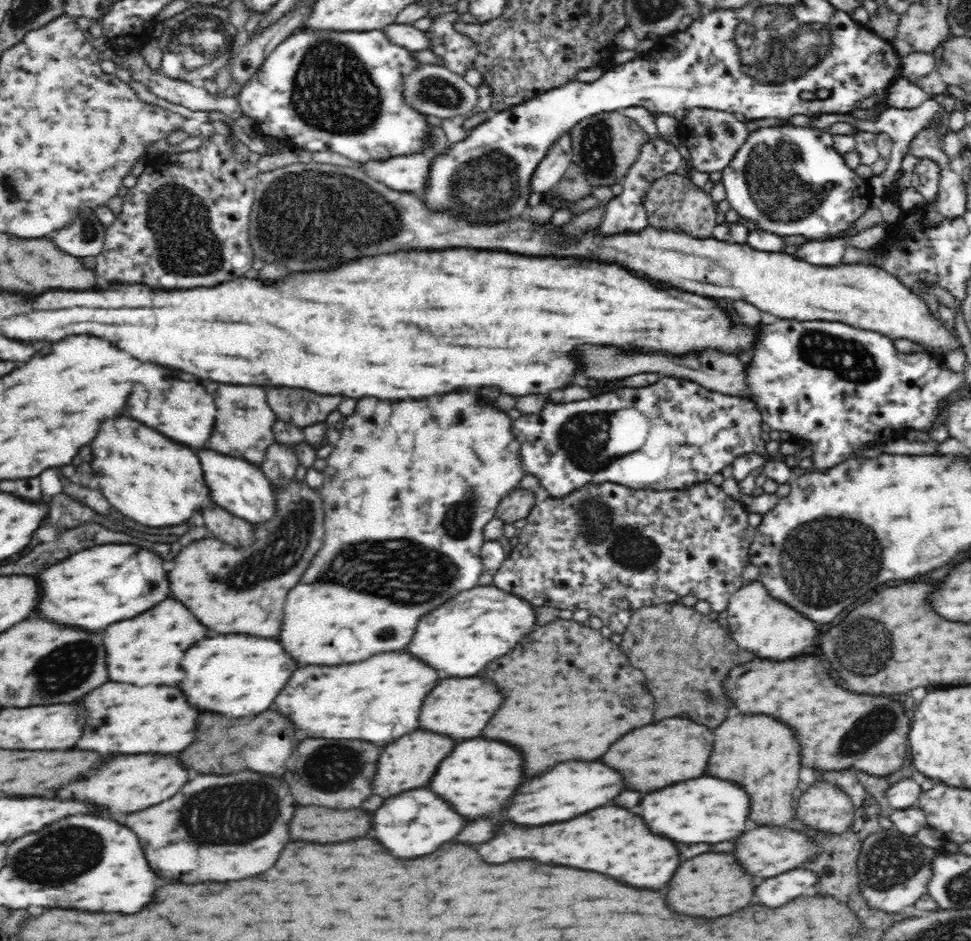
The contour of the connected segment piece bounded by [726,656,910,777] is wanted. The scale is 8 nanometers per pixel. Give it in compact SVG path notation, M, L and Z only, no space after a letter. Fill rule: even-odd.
M798 656L798 658L788 660L788 662L756 662L756 660L751 660L750 662L742 663L741 665L734 666L732 670L728 672L726 688L728 688L728 692L730 692L727 700L736 702L742 712L770 714L770 716L774 716L774 718L778 718L778 720L788 722L790 726L794 726L794 730L798 732L800 744L804 746L804 748L802 748L802 762L804 762L804 766L830 768L830 770L844 770L854 767L857 771L865 772L870 776L887 777L889 774L902 768L904 758L906 758L906 754L908 754L908 726L910 726L910 718L906 716L904 706L902 706L898 700L892 700L892 698L886 698L886 696L868 696L868 694L856 694L856 692L844 690L842 686L838 686L838 684L834 682L834 678L828 674L828 670L826 670L826 666L822 664L822 660L816 658L816 656Z

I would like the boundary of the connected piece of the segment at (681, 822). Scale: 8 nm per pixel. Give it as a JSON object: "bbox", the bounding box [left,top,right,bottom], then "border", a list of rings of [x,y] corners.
{"bbox":[642,778,754,844],"border":[[[696,778],[652,792],[644,798],[642,808],[642,816],[654,832],[684,844],[718,844],[744,834],[744,830],[750,830],[750,824],[754,826],[754,822],[748,822],[748,796],[744,788],[718,778]]]}

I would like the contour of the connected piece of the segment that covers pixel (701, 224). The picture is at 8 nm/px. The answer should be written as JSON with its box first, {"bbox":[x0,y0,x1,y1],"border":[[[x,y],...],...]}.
{"bbox":[644,174,720,240],"border":[[[666,174],[653,182],[645,198],[644,209],[649,226],[656,230],[683,232],[692,238],[706,240],[712,236],[712,232],[720,220],[717,216],[717,202],[714,202],[710,195],[709,187],[697,186],[691,178],[678,174]]]}

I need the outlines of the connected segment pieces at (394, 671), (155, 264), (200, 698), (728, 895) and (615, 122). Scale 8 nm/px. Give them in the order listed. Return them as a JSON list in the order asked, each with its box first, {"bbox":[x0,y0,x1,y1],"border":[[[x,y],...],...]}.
[{"bbox":[276,652,440,746],"border":[[[386,652],[376,654],[364,662],[344,664],[344,666],[306,666],[300,668],[290,684],[276,698],[276,706],[282,714],[290,716],[298,728],[308,730],[316,738],[336,738],[336,740],[368,740],[378,746],[386,746],[392,738],[400,738],[400,734],[416,732],[416,714],[420,714],[420,702],[424,702],[424,694],[440,682],[440,674],[436,670],[428,670],[428,666],[420,666],[412,654],[404,652]]]},{"bbox":[96,133,259,290],"border":[[[218,133],[214,137],[190,144],[190,151],[180,154],[180,164],[168,164],[162,168],[162,174],[158,172],[156,180],[160,182],[152,182],[152,184],[140,184],[143,181],[144,174],[137,180],[135,187],[129,188],[129,191],[122,199],[122,210],[115,214],[115,220],[108,225],[105,230],[104,248],[96,257],[98,260],[98,268],[96,268],[96,276],[104,278],[106,282],[112,280],[124,280],[124,282],[144,282],[152,288],[164,288],[164,290],[172,290],[172,288],[196,288],[196,286],[214,286],[218,282],[224,280],[232,280],[232,278],[240,278],[244,276],[244,272],[252,266],[254,262],[254,254],[252,254],[252,245],[249,244],[249,219],[253,208],[253,195],[255,192],[256,178],[259,176],[259,168],[254,168],[254,164],[242,164],[238,166],[238,162],[228,154],[226,141],[222,139]]]},{"bbox":[182,634,298,718],"border":[[[226,634],[200,642],[186,652],[182,666],[188,672],[182,690],[192,704],[236,718],[270,710],[280,686],[292,678],[292,670],[298,670],[296,662],[288,662],[288,654],[280,650],[280,642],[246,634]]]},{"bbox":[668,852,756,918],"border":[[[710,852],[680,864],[674,880],[670,882],[668,898],[672,908],[682,914],[716,918],[728,916],[752,904],[752,886],[756,886],[754,878],[748,878],[748,874],[744,874],[744,870],[740,870],[740,866],[732,862],[732,854]]]},{"bbox":[569,111,649,186],"border":[[[621,111],[604,112],[584,118],[569,131],[573,142],[573,162],[592,186],[612,186],[620,182],[638,160],[649,136],[644,128]]]}]

